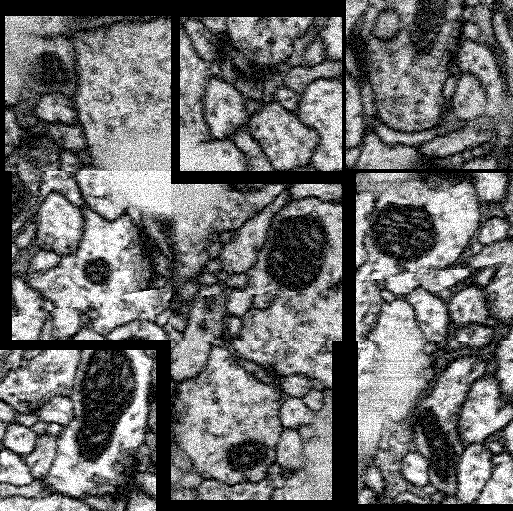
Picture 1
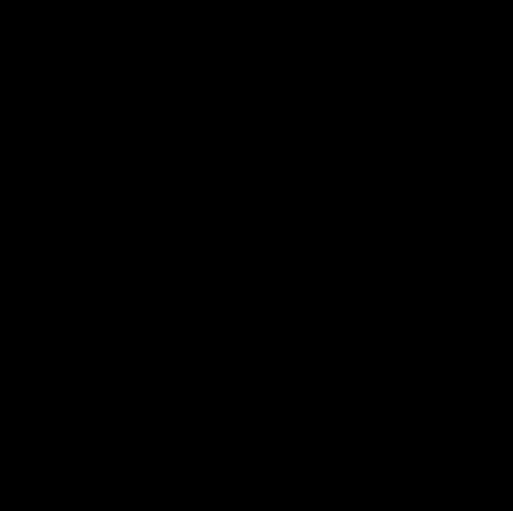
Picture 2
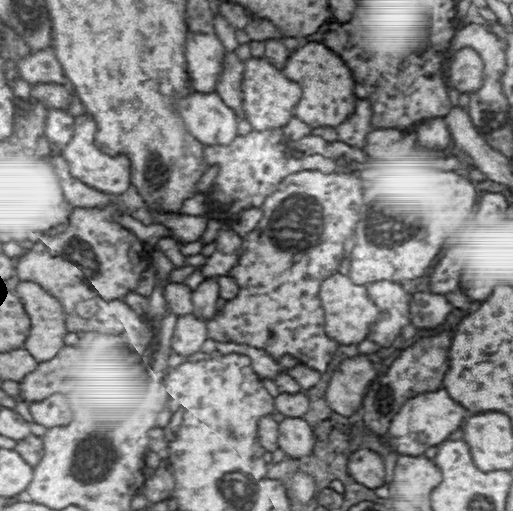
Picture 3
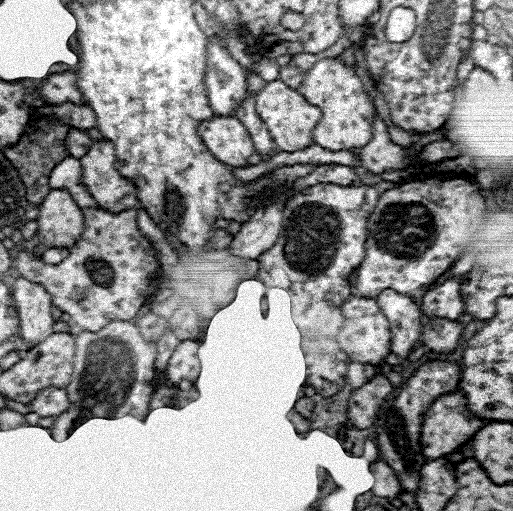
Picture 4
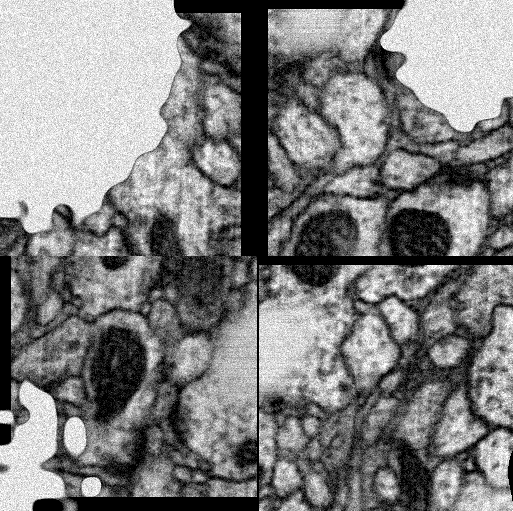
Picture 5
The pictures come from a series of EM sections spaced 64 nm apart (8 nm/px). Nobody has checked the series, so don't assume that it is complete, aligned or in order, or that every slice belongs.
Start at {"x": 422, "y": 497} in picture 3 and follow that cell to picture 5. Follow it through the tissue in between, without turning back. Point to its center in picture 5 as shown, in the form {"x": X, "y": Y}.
{"x": 447, "y": 479}

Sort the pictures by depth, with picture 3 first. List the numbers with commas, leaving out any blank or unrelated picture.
3, 4, 1, 5

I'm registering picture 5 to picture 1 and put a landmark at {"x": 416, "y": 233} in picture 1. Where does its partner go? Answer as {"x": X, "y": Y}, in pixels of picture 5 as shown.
{"x": 430, "y": 239}

